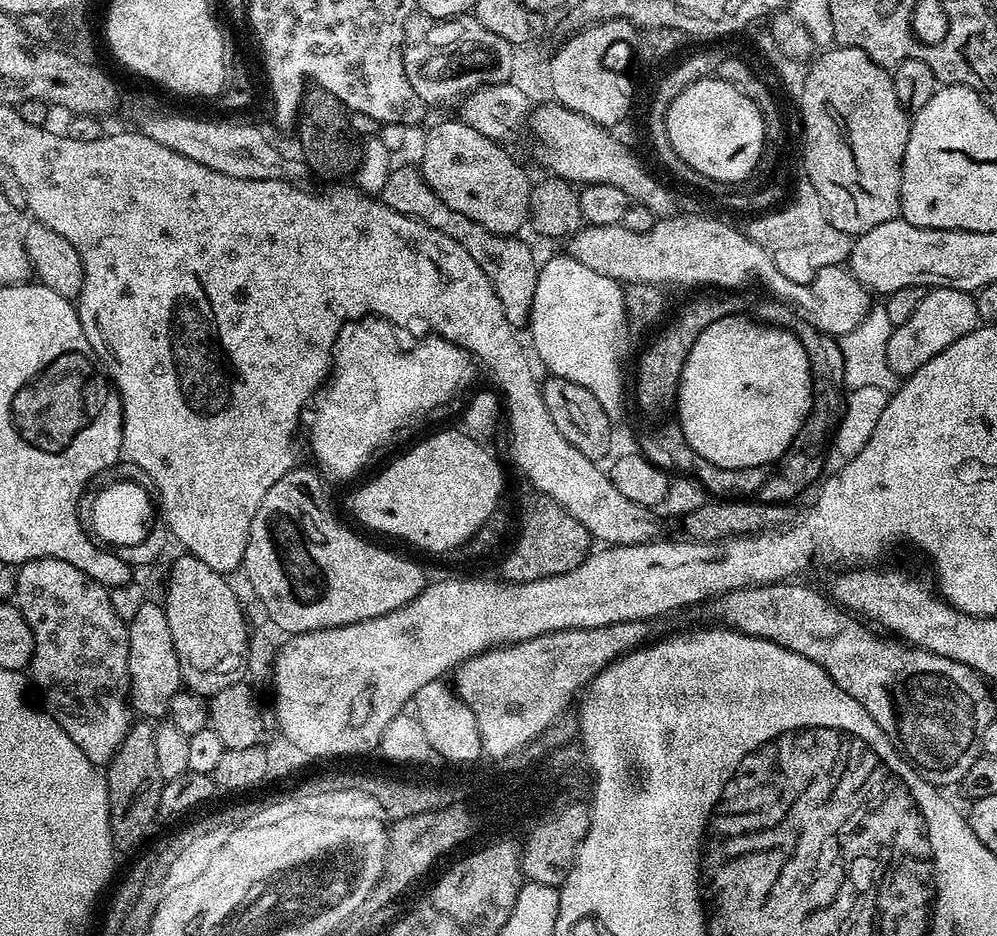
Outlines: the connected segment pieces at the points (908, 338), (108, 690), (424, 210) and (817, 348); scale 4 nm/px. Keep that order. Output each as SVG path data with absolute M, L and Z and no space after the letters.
M943 286L925 291L922 302L918 302L918 310L914 310L914 314L906 318L906 322L893 327L890 342L886 346L890 370L900 378L911 376L919 368L926 366L930 358L942 354L942 350L946 350L950 342L958 342L958 338L974 331L979 320L973 293Z
M54 558L31 560L19 565L15 573L14 603L34 634L30 680L35 691L37 688L44 699L43 711L49 712L54 722L58 722L58 726L62 726L62 730L70 734L70 739L78 745L78 750L82 750L82 754L86 754L92 764L107 765L114 758L118 746L122 746L122 738L126 738L134 723L128 691L130 674L127 623L118 618L118 614L114 614L114 606L110 606L109 589L94 582L94 578L82 574L82 570L70 566L70 562Z
M408 164L402 165L401 168L400 165L393 167L390 178L386 178L386 186L382 186L378 198L383 204L390 206L390 210L398 210L398 214L406 214L410 218L421 220L423 224L429 224L434 230L442 230L442 234L454 238L454 242L458 242L458 246L462 246L466 250L466 254L470 254L470 258L474 258L474 262L478 262L478 266L494 286L494 294L498 296L498 302L502 302L502 314L506 314L506 322L510 322L513 328L523 329L523 324L525 327L531 321L538 259L536 260L535 254L532 253L531 246L526 241L520 240L519 235L495 236L490 230L486 230L486 226L466 218L466 214L458 214L458 210L450 210L450 206L446 206L446 202L442 202L442 198L438 198L438 194L434 194L434 190L430 190L419 167L413 165L412 168Z
M809 327L807 331L808 334L801 333L799 337L806 350L806 358L810 362L812 410L805 417L804 424L794 438L794 442L785 450L775 467L769 471L766 482L763 482L758 493L761 504L788 504L795 496L802 495L808 487L811 489L825 475L824 463L827 462L828 456L830 458L830 441L843 417L846 389L839 339L828 336L817 328Z

